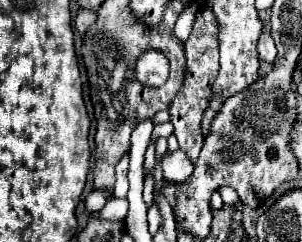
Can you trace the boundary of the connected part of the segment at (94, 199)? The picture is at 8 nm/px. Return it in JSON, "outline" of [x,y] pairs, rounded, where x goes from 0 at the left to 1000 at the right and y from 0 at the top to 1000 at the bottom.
{"outline":[[[315,785],[315,793],[301,793],[288,818],[281,818],[281,868],[288,868],[288,884],[315,884],[315,876],[328,876],[341,851],[348,851],[348,818],[354,802],[348,793],[334,793],[334,785]]]}

